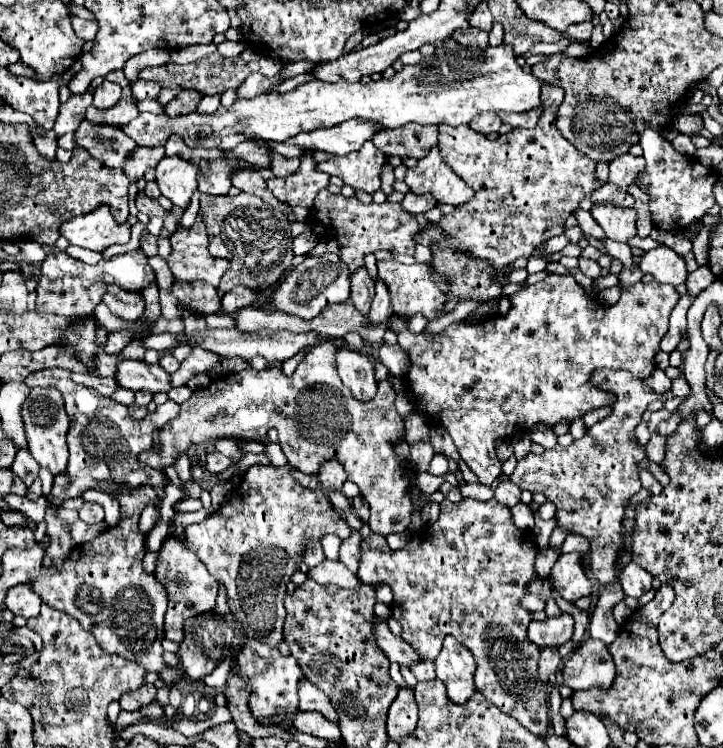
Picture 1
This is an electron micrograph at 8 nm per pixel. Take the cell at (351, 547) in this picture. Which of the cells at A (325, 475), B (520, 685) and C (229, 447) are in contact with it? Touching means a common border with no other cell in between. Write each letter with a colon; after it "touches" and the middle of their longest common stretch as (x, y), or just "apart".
A: apart
B: touches (360, 555)
C: apart

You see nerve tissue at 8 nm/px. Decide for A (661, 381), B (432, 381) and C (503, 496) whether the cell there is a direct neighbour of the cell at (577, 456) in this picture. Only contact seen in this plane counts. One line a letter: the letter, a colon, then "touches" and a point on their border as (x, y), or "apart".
A: touches (651, 387)
B: touches (611, 368)
C: touches (515, 484)

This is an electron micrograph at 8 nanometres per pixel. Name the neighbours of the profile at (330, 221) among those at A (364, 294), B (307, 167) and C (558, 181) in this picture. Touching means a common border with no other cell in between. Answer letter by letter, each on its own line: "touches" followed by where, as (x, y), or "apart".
A: touches (356, 270)
B: touches (316, 196)
C: touches (421, 231)

